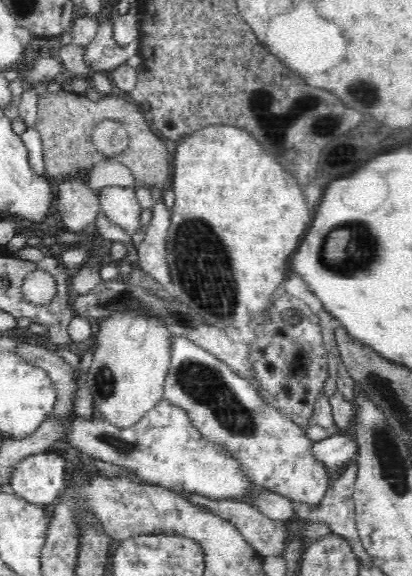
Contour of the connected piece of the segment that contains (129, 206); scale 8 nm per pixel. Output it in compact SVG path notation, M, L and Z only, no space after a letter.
M105 186L97 192L100 208L106 218L123 228L130 236L144 228L139 220L142 207L135 195L136 187Z

